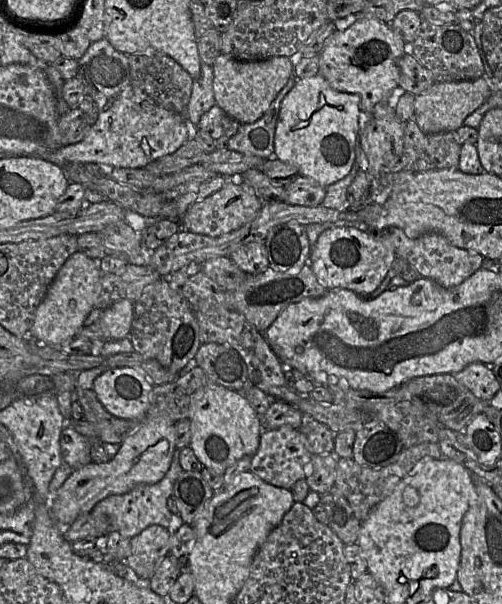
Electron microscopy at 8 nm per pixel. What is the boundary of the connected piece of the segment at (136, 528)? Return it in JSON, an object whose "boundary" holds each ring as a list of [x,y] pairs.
{"boundary":[[[175,449],[166,475],[155,484],[139,484],[125,494],[110,495],[99,501],[90,512],[96,522],[108,522],[109,531],[118,531],[124,537],[131,539],[151,525],[167,528],[173,514],[167,508],[167,500],[173,494],[174,484],[183,472],[180,460],[180,450]]]}

